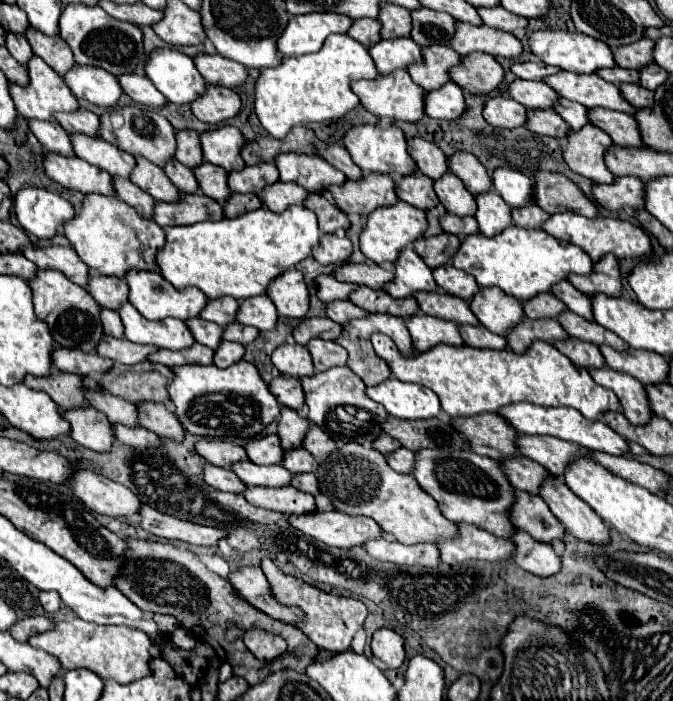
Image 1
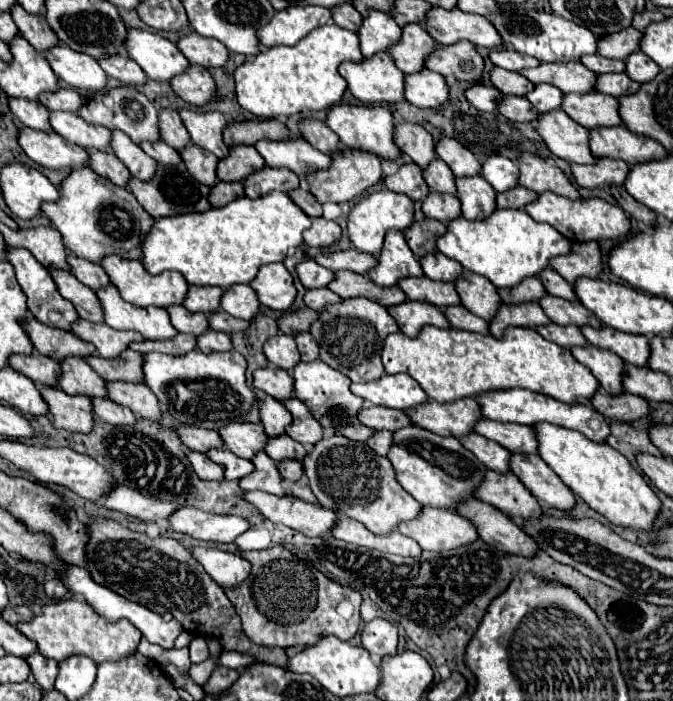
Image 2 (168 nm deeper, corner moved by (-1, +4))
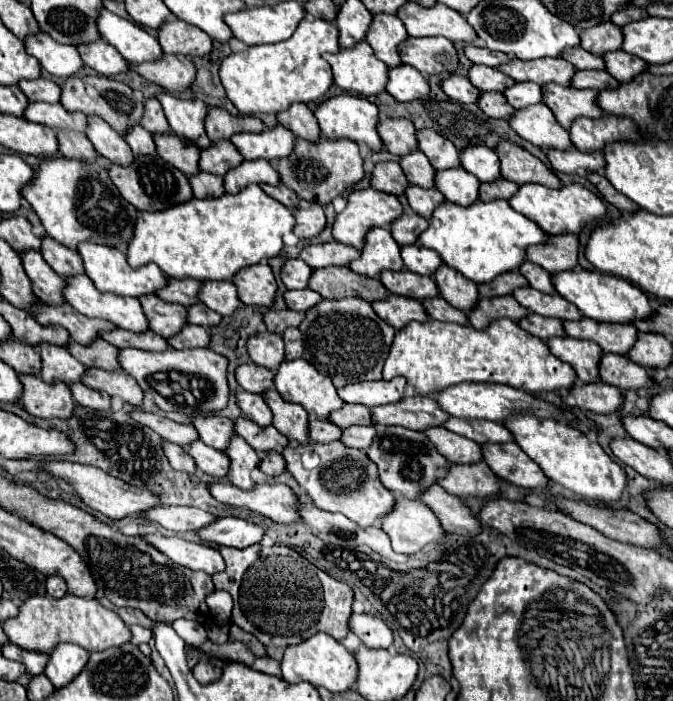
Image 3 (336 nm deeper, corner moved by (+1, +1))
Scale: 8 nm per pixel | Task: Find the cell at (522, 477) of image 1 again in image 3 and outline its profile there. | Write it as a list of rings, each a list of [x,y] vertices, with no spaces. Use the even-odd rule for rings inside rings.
[[[430,427],[424,433],[432,441],[432,445],[438,449],[438,453],[444,455],[450,463],[482,461],[480,445],[474,443],[472,439],[466,439],[466,437],[460,437],[456,433],[450,433],[444,427]]]

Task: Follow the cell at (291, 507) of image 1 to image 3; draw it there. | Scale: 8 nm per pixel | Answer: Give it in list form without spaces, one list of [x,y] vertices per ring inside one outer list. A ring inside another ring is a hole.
[[[240,435],[230,437],[228,449],[224,453],[230,459],[228,479],[240,489],[254,487],[256,483],[250,479],[250,469],[256,469],[256,465],[260,463],[258,453]]]

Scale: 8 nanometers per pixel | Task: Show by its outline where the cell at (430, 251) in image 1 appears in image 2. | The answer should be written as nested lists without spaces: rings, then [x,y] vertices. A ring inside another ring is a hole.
[[[422,220],[422,222],[414,222],[406,232],[406,242],[410,246],[410,250],[414,252],[416,258],[422,258],[426,254],[438,252],[436,248],[436,240],[446,232],[446,224],[438,222],[438,220]]]

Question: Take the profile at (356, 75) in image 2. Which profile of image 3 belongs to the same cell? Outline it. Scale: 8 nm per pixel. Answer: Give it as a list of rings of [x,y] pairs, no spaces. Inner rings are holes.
[[[362,41],[350,49],[340,49],[338,53],[326,53],[324,59],[332,67],[334,83],[354,95],[378,95],[386,87],[388,65],[374,57],[372,47]]]

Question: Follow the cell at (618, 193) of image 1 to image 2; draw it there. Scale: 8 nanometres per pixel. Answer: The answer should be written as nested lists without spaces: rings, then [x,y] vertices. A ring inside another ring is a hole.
[[[598,158],[596,164],[592,166],[580,166],[580,164],[570,164],[572,174],[578,186],[594,190],[594,188],[604,188],[604,186],[622,186],[630,166],[622,160],[604,160]]]

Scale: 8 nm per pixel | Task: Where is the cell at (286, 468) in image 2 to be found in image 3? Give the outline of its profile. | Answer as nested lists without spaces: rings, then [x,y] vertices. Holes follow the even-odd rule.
[[[270,451],[270,453],[262,453],[260,455],[260,463],[258,463],[258,469],[270,477],[276,477],[280,475],[284,469],[286,469],[286,463],[282,461],[280,453],[276,451]]]

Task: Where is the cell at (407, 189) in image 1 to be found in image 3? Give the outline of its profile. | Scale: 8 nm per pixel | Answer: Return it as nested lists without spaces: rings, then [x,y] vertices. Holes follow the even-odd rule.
[[[382,161],[374,165],[370,185],[378,191],[392,193],[392,195],[402,195],[404,189],[408,187],[406,177],[402,175],[402,169],[394,161]]]

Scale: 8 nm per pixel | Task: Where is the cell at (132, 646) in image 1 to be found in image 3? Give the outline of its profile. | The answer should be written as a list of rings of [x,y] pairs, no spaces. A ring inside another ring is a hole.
[[[66,593],[60,599],[52,599],[46,595],[34,595],[26,599],[18,609],[20,613],[16,617],[6,619],[2,627],[12,643],[28,651],[48,653],[62,641],[76,643],[84,647],[86,651],[104,651],[110,647],[124,645],[132,637],[128,625],[114,611],[102,607],[96,599],[76,597],[72,593]]]

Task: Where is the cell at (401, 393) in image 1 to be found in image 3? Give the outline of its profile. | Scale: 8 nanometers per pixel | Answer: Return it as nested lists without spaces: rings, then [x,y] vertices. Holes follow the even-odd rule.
[[[394,377],[392,381],[358,381],[350,383],[342,389],[338,389],[338,395],[346,403],[360,403],[366,407],[376,407],[376,405],[388,405],[396,403],[398,399],[404,397],[404,387],[406,379]]]

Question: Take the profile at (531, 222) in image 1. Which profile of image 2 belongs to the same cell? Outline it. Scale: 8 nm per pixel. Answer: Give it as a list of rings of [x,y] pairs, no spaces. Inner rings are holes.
[[[516,186],[504,194],[498,194],[496,202],[498,202],[498,208],[526,208],[530,202],[534,202],[538,198],[536,192],[524,188],[524,186]]]

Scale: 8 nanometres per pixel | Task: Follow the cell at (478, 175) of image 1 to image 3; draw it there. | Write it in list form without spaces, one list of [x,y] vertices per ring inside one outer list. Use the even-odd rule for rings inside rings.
[[[420,129],[420,131],[416,131],[416,139],[418,139],[418,149],[428,157],[428,161],[434,169],[460,167],[458,151],[446,137],[442,137],[430,129]]]

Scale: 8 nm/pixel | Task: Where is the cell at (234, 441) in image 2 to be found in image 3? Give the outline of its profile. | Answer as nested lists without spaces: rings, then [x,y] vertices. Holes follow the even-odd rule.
[[[194,415],[190,419],[190,423],[198,431],[200,441],[204,441],[206,445],[210,445],[218,451],[224,451],[226,439],[230,439],[230,435],[234,435],[232,421],[226,417],[220,417],[220,415]]]

